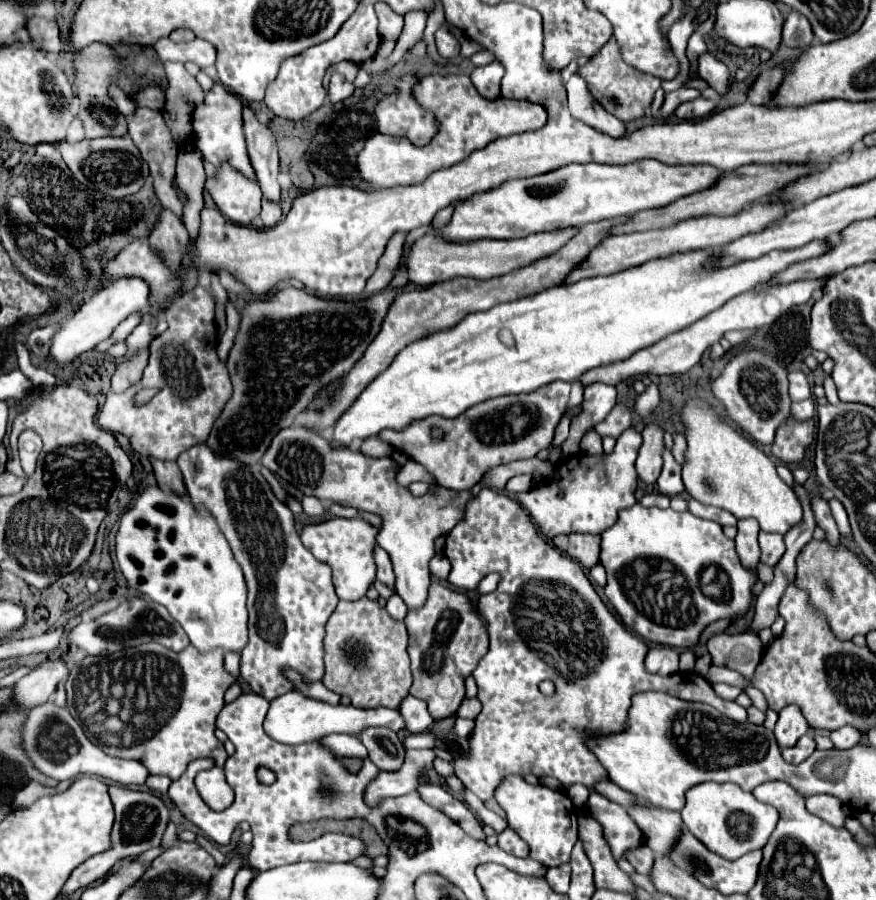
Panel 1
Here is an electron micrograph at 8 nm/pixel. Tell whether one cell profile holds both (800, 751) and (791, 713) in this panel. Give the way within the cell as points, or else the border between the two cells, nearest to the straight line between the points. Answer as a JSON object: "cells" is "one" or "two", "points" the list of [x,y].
{"cells":"two","points":[[782,748],[792,747],[803,735],[811,733]]}

